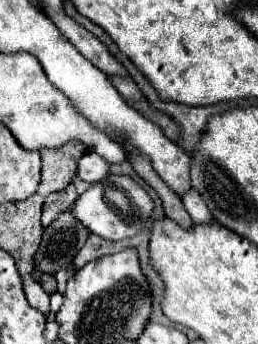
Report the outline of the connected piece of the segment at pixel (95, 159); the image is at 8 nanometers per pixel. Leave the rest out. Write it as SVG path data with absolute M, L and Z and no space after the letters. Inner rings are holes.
M85 153L79 163L77 163L77 177L89 185L99 183L101 179L105 179L109 175L107 171L107 161L101 159L95 153Z

